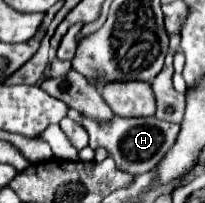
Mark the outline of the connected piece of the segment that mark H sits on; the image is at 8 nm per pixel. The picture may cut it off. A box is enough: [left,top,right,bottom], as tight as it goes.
[67,110,174,174]

